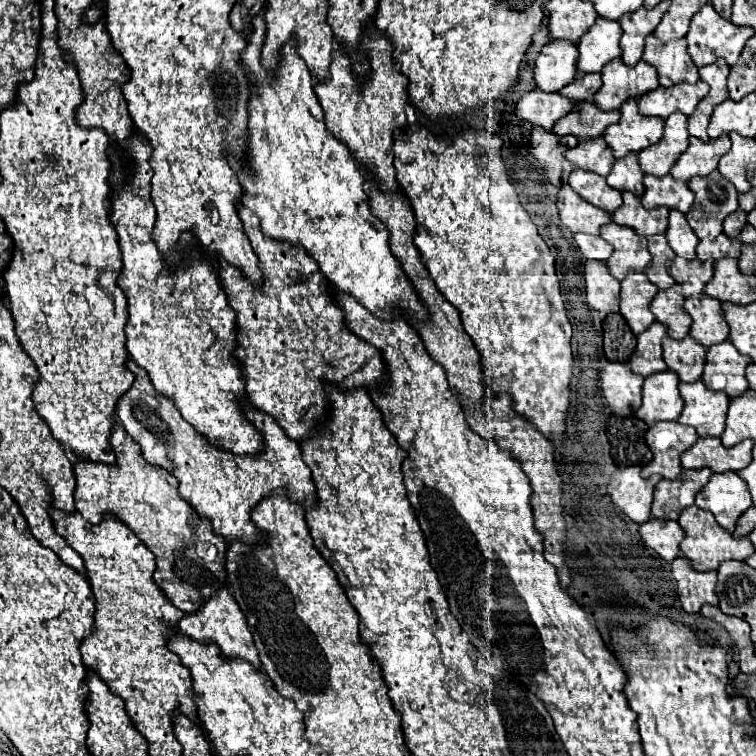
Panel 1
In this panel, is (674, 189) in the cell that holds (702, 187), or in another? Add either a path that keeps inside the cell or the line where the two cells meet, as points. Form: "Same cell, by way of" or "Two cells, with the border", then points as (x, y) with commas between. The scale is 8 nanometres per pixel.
Two cells, with the border (686, 213), (691, 209), (691, 206), (694, 202), (694, 194), (693, 191), (689, 188), (688, 182)

